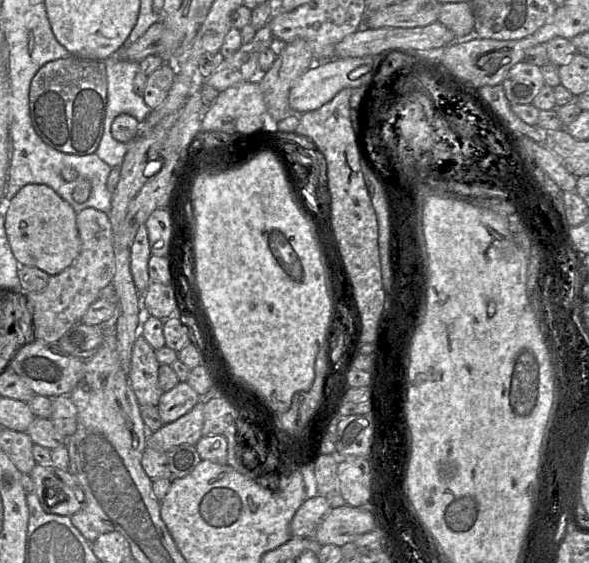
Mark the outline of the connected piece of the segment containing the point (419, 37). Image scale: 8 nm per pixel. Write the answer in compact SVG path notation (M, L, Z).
M435 21L426 26L413 28L382 27L378 29L370 29L368 27L360 27L357 31L344 37L335 45L334 58L387 54L392 50L414 53L419 50L444 47L454 39L454 33L439 21Z

